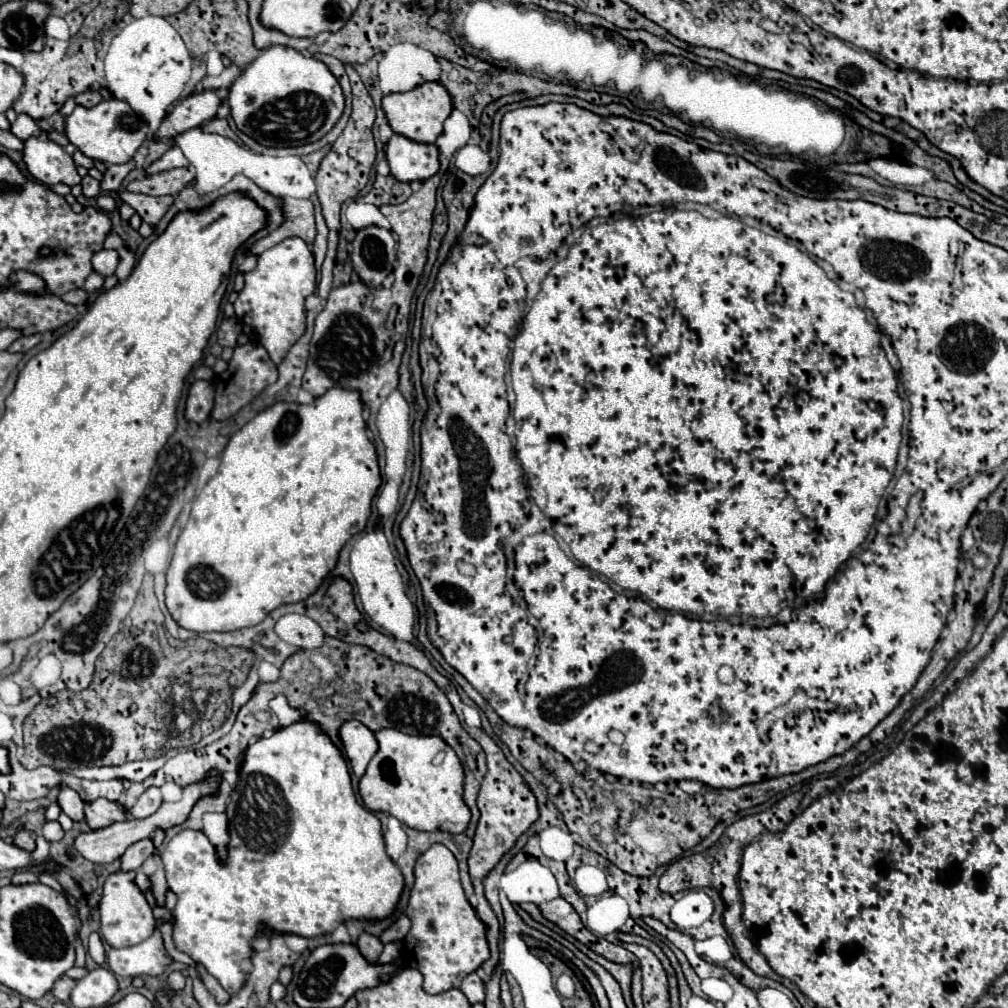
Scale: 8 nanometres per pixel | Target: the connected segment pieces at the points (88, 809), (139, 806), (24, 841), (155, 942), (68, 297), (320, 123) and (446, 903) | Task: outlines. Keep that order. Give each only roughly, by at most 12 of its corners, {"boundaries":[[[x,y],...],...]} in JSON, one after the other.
{"boundaries":[[[104,797],[86,803],[86,823],[102,829],[128,819],[122,805]],[[148,787],[130,809],[130,815],[144,819],[158,811],[162,793]],[[18,827],[14,843],[32,851],[34,831]],[[160,931],[134,947],[110,949],[122,977],[162,975],[168,953]],[[74,289],[62,295],[64,303],[80,305],[88,299],[84,289]],[[264,49],[228,93],[264,147],[322,139],[344,111],[330,69]],[[440,843],[414,865],[402,963],[426,993],[488,957],[486,925]]]}

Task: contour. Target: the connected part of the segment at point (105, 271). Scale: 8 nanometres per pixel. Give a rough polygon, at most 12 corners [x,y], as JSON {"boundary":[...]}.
{"boundary":[[98,251],[92,257],[94,271],[114,275],[118,251]]}

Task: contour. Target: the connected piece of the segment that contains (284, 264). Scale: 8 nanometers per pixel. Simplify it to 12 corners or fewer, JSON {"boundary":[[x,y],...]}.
{"boundary":[[288,237],[234,301],[280,365],[306,331],[314,255]]}

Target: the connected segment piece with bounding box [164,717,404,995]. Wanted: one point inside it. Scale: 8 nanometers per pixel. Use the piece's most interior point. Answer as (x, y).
(303, 855)

